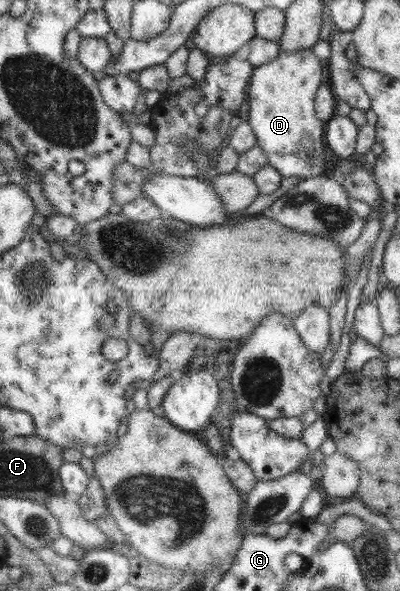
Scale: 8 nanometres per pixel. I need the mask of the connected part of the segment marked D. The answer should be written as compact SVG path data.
M309 48L280 52L275 60L254 68L251 73L244 111L248 114L248 123L255 133L257 145L282 178L297 176L308 179L324 175L327 170L325 122L317 118L314 109L317 89L323 82L323 66L319 61Z

